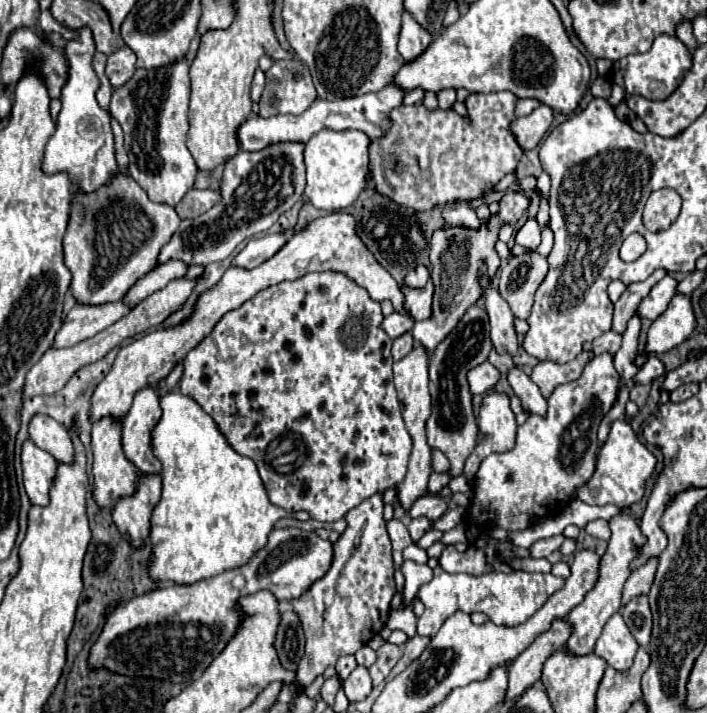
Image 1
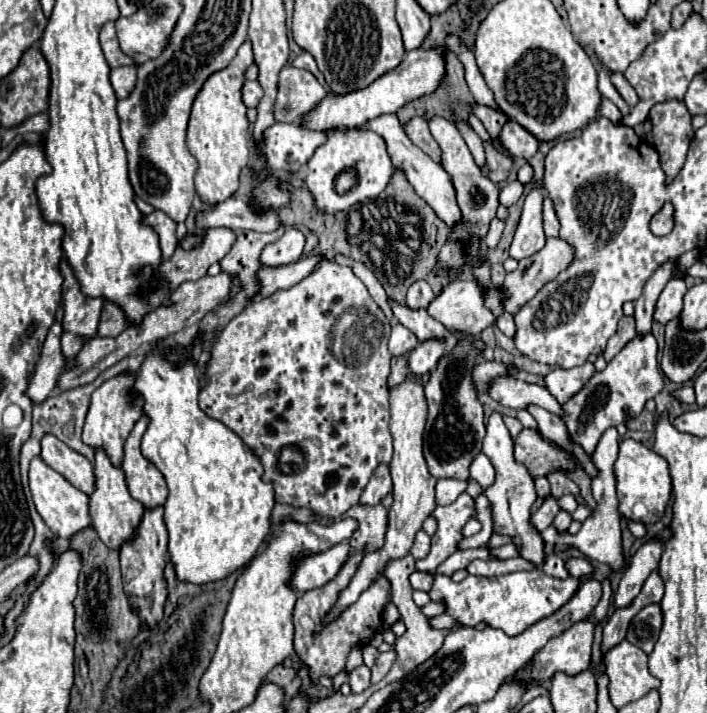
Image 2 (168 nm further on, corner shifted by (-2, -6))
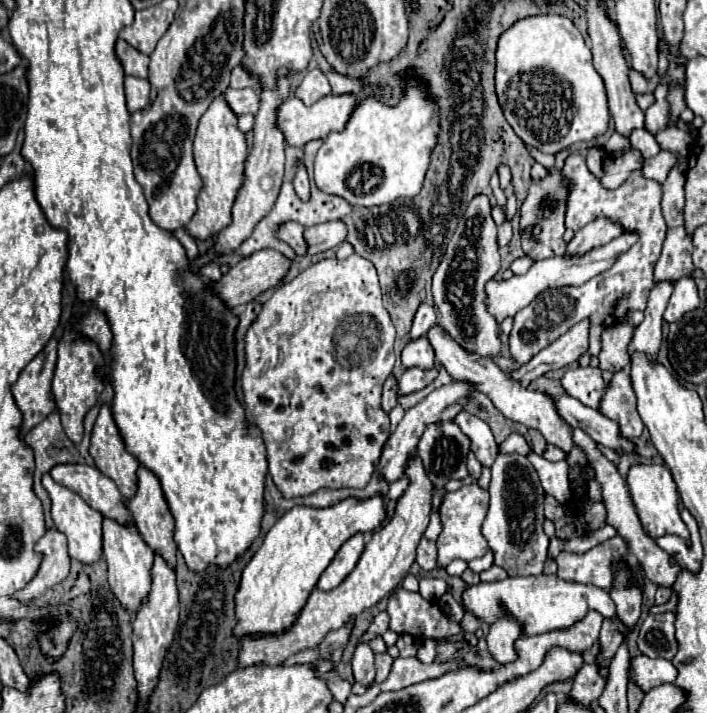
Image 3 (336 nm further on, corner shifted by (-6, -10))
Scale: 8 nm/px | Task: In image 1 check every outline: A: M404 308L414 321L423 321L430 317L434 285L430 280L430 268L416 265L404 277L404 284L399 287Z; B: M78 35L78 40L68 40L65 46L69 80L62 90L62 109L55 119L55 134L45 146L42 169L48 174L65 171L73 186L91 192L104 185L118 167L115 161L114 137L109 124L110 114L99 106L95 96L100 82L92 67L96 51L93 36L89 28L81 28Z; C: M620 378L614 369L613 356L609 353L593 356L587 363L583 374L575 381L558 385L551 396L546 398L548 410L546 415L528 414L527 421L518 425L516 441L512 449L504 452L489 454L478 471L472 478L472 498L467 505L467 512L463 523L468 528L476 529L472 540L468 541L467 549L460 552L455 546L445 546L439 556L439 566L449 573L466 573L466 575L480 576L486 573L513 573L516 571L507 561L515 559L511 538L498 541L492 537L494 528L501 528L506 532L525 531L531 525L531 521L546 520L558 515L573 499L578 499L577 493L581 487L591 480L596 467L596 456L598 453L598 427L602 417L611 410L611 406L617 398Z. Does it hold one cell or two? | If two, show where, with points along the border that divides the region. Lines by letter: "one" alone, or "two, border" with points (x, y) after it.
A: two, border (430, 280), (422, 287), (411, 287), (404, 284)
B: one
C: one

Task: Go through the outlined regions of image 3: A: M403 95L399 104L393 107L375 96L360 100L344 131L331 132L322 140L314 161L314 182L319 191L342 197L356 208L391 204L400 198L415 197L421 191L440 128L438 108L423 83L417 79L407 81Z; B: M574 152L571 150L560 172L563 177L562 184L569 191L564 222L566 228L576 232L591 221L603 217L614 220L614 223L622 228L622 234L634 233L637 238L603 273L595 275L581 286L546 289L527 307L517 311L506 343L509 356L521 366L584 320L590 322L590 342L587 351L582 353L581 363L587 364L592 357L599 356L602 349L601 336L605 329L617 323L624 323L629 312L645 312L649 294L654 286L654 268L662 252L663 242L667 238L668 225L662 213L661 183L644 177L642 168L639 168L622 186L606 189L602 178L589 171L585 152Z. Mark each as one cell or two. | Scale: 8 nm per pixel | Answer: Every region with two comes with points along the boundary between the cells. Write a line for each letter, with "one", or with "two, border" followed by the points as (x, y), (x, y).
A: one
B: one

